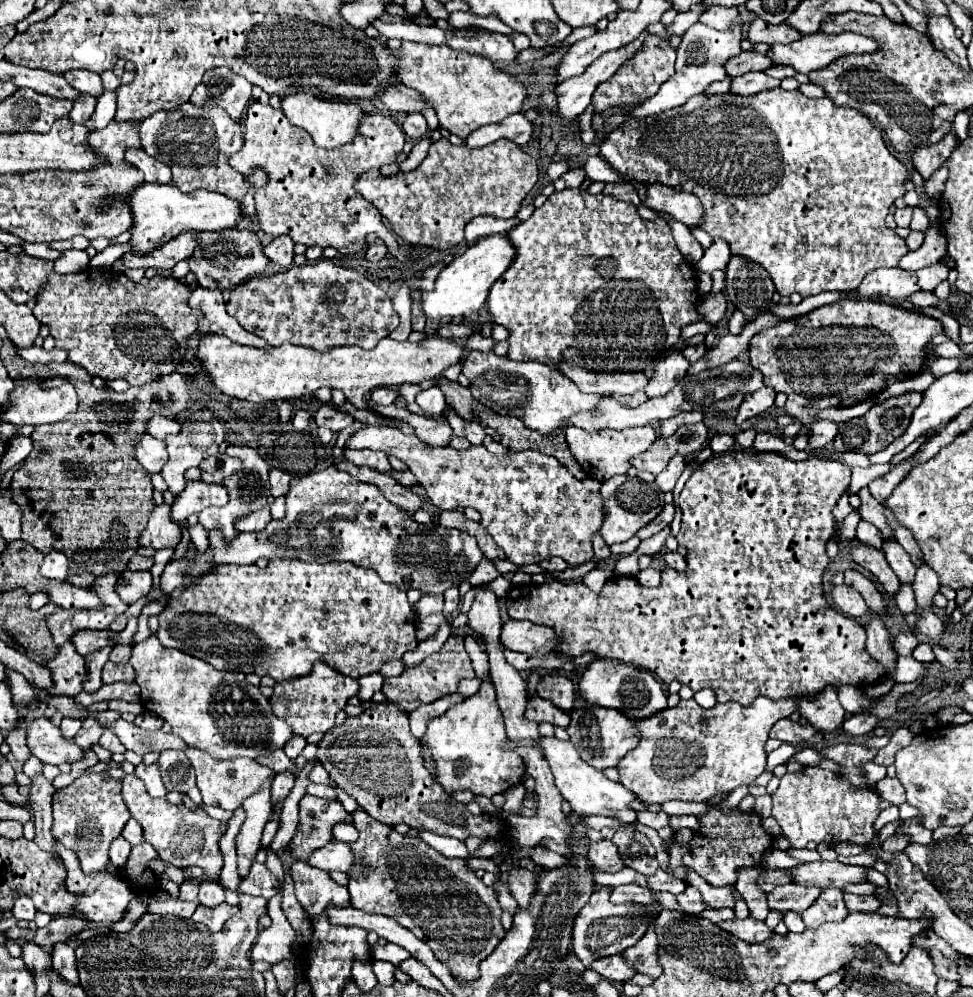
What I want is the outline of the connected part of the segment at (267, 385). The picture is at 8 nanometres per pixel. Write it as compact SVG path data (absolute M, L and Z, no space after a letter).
M206 333L200 341L198 351L198 359L202 361L206 373L214 379L214 385L230 397L248 399L256 393L266 401L300 399L304 395L314 395L320 387L328 387L344 391L346 399L358 409L370 409L366 401L370 389L434 379L446 367L460 361L462 355L464 345L460 341L446 341L438 335L428 335L418 343L394 341L390 337L384 337L370 351L356 345L316 351L310 347L296 347L286 343L276 347L272 353L264 353L254 347L238 345L224 335Z

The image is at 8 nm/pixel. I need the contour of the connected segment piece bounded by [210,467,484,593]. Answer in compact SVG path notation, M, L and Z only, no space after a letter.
M328 467L324 471L308 473L300 479L292 479L290 491L286 493L286 517L272 519L264 531L240 533L232 545L224 545L220 533L212 531L210 545L216 549L214 563L236 563L236 565L254 565L260 557L296 557L312 563L328 563L328 561L350 561L358 567L374 569L386 583L396 585L402 591L420 589L422 593L444 593L450 587L458 587L472 575L472 569L484 559L480 553L476 539L460 529L446 529L442 525L430 523L420 525L414 519L408 519L394 503L390 503L384 493L372 485L362 481L350 481L350 475Z

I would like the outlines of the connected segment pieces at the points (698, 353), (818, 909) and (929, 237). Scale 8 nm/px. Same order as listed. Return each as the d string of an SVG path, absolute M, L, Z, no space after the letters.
M700 343L700 345L694 345L694 347L684 347L682 353L684 353L684 357L686 357L688 363L696 363L706 353L706 345Z
M832 885L824 887L818 899L802 913L808 929L820 927L826 921L842 921L844 915L848 915L848 909L842 899L842 889L836 889Z
M930 227L926 231L926 239L924 239L922 247L904 255L900 259L898 267L908 269L908 271L918 271L932 263L938 263L944 255L946 255L946 237L940 227Z

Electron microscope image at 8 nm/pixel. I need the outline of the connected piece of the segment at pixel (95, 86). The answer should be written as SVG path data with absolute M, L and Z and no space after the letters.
M68 71L64 77L80 93L94 95L94 97L100 97L104 93L104 85L102 85L102 79L100 79L98 73L92 73L92 71Z

